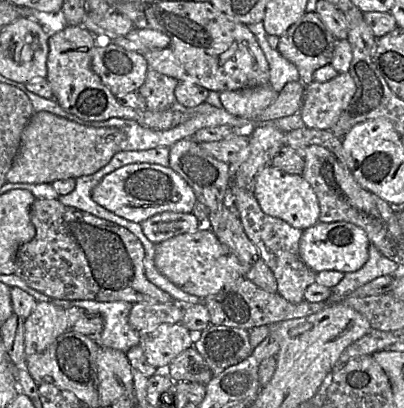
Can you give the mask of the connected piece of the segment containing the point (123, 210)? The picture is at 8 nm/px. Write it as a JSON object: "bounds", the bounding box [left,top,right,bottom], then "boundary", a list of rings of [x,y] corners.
{"bounds":[91,163,197,223],"boundary":[[[133,163],[108,173],[92,189],[91,197],[108,211],[135,223],[162,212],[192,213],[197,200],[189,184],[169,166],[150,163]]]}

